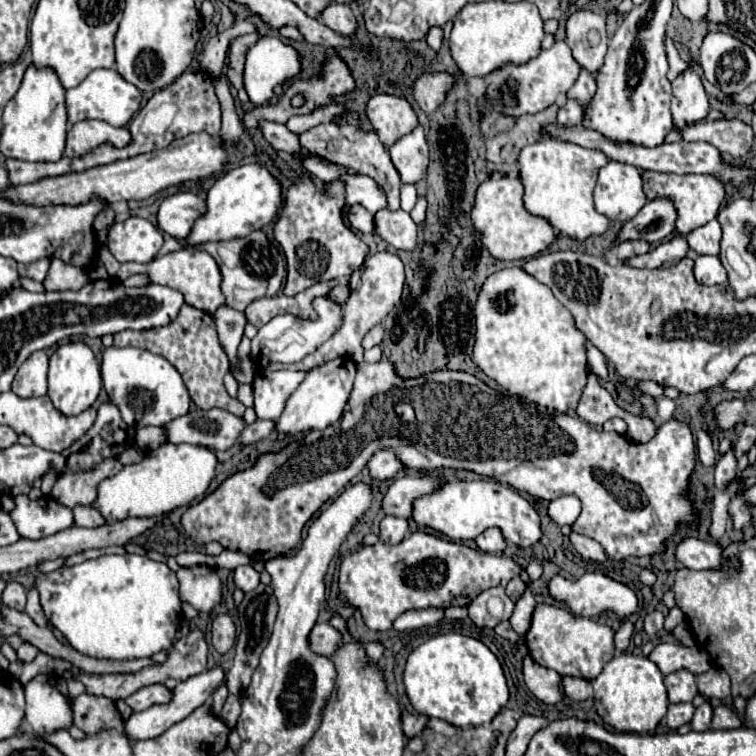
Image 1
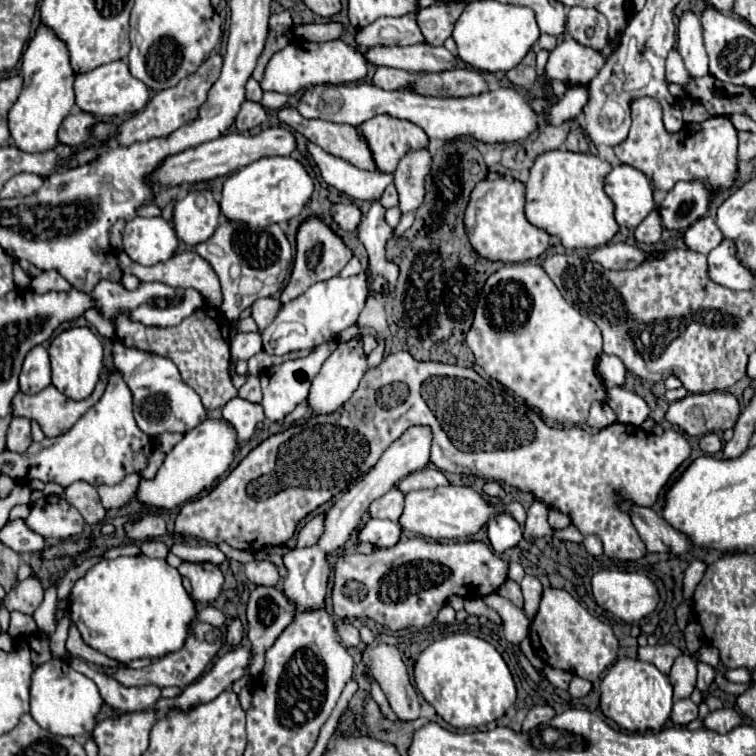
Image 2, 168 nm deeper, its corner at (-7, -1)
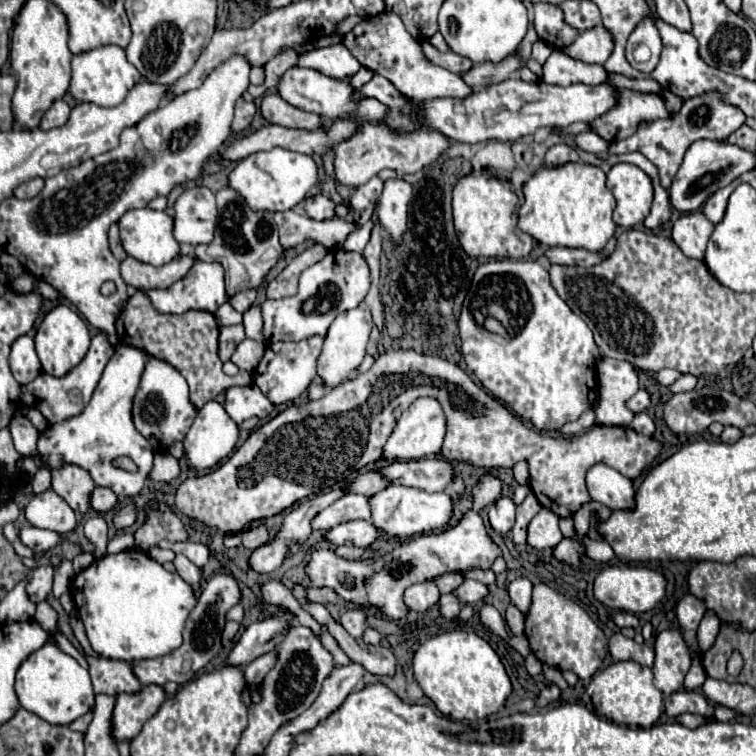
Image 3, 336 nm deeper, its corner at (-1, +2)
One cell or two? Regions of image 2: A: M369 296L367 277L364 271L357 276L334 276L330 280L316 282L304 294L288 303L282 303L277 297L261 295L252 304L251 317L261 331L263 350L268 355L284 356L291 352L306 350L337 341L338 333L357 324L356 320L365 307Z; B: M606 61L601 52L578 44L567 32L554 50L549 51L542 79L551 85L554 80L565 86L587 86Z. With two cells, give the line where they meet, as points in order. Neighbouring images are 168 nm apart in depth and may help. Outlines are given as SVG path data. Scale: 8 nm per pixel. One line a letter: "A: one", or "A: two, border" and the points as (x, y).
A: two, border (283, 303), (275, 317), (261, 331)
B: one

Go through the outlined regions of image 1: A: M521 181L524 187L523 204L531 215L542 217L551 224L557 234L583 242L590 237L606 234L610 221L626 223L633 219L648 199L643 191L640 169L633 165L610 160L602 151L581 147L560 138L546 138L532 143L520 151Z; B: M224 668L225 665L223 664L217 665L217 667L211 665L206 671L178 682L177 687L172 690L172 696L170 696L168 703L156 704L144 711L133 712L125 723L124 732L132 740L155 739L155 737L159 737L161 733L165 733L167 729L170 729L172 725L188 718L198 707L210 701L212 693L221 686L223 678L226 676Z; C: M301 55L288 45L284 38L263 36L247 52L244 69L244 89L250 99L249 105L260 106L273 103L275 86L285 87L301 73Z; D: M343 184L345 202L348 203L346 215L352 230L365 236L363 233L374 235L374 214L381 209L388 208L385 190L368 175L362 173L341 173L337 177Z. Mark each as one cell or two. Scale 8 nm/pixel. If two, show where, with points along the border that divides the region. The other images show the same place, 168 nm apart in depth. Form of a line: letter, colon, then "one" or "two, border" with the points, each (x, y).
A: two, border (609, 159), (597, 172), (593, 190), (593, 206), (610, 220)
B: one
C: one
D: two, border (348, 206), (358, 203), (373, 214)

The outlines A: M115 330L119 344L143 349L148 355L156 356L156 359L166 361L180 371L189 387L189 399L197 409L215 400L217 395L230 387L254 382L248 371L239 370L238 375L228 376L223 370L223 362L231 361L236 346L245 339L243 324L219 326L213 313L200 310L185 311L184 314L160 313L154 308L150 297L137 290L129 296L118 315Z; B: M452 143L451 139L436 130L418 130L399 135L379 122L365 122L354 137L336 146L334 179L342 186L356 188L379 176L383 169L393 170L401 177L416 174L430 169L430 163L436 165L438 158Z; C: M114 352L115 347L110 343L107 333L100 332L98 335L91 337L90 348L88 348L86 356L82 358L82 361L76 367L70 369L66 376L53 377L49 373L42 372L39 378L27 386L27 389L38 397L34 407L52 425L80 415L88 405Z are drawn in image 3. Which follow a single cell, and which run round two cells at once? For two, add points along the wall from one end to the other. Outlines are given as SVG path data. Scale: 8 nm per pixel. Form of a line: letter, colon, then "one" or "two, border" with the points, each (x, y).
A: two, border (219, 326), (217, 348), (218, 355), (223, 361)
B: one
C: one

